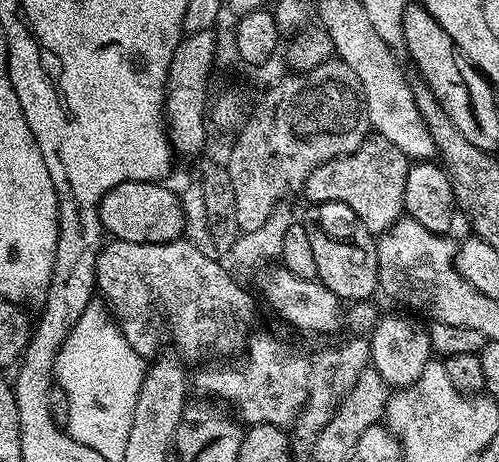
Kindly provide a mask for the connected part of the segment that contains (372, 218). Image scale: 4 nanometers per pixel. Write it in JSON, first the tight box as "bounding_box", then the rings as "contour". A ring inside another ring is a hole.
{"bounding_box":[301,135,409,235],"contour":[[[371,135],[361,143],[361,147],[357,147],[357,151],[344,157],[333,157],[316,167],[304,183],[301,193],[311,203],[336,201],[345,203],[345,207],[353,207],[357,219],[365,223],[370,233],[382,235],[404,216],[403,200],[408,168],[409,158],[400,147],[395,147],[389,139]]]}

